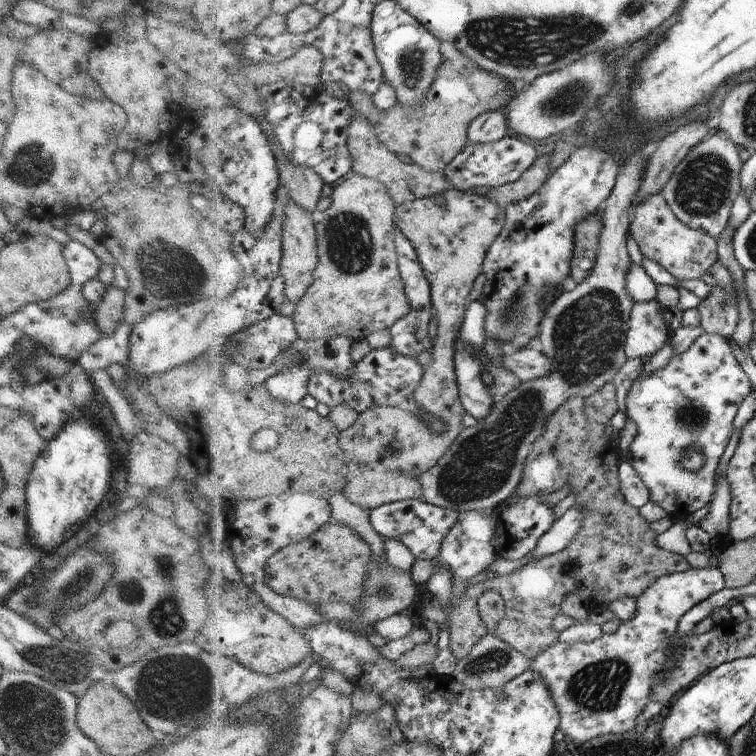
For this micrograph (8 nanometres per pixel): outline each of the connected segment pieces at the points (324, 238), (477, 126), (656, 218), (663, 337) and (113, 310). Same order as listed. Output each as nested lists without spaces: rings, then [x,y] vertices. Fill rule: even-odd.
[[[359,173],[336,187],[331,199],[331,205],[319,216],[317,223],[321,260],[316,268],[315,282],[308,294],[297,303],[294,318],[304,340],[331,340],[340,336],[364,340],[378,330],[391,329],[412,312],[413,304],[408,300],[407,283],[401,271],[396,240],[398,204],[381,180]]]
[[[499,111],[482,113],[467,129],[467,142],[490,144],[508,136],[506,115]]]
[[[662,194],[646,196],[638,206],[632,206],[630,234],[644,259],[660,264],[678,280],[700,280],[719,261],[719,246],[715,238],[680,222]]]
[[[658,300],[634,304],[632,330],[628,330],[628,360],[651,357],[671,337],[667,319]]]
[[[107,287],[102,302],[95,306],[95,323],[99,328],[101,338],[112,336],[122,320],[124,312],[124,292],[114,287]]]

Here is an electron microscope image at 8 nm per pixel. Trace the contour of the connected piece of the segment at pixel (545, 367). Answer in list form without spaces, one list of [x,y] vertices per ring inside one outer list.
[[[533,349],[507,352],[500,358],[500,366],[502,363],[504,368],[512,371],[512,374],[516,374],[521,382],[544,378],[552,370],[550,358],[544,352]]]

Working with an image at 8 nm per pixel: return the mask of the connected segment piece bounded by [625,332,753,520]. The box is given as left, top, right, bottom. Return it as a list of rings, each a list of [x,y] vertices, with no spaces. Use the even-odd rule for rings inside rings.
[[[705,332],[686,352],[673,354],[664,368],[653,368],[646,376],[639,375],[629,389],[625,414],[636,423],[638,433],[627,453],[628,459],[648,487],[651,500],[675,520],[685,520],[688,515],[705,507],[714,494],[714,474],[722,452],[732,438],[732,420],[736,418],[740,402],[752,392],[753,385],[734,358],[726,338]],[[690,446],[700,446],[704,454],[704,466],[698,472],[680,466],[680,456]]]

